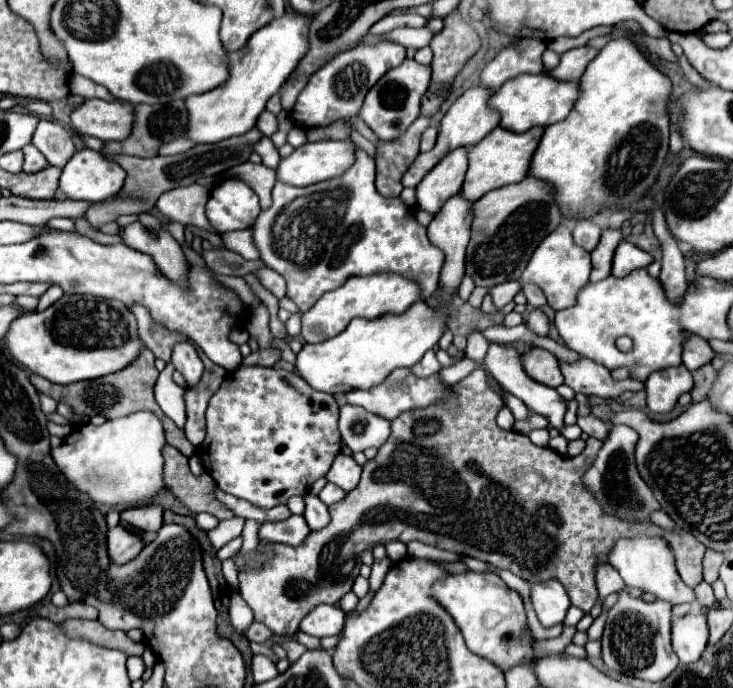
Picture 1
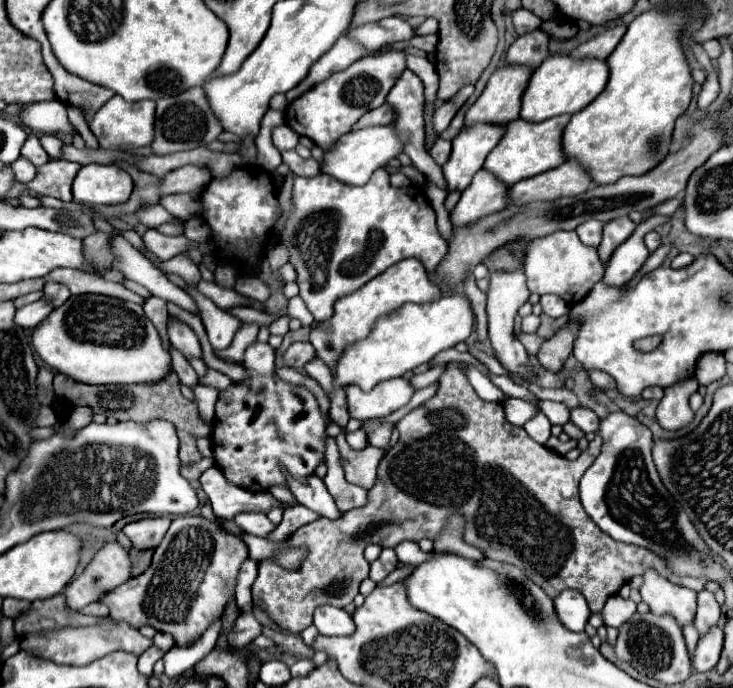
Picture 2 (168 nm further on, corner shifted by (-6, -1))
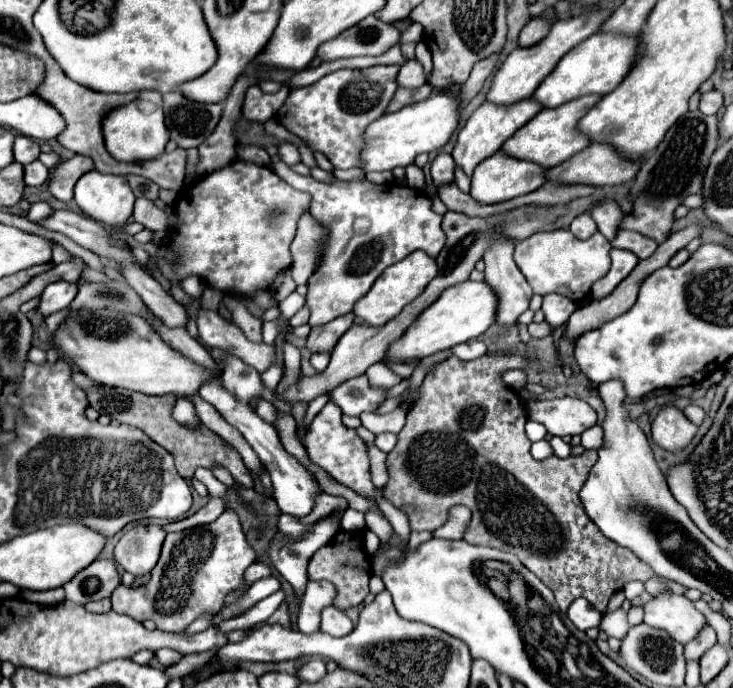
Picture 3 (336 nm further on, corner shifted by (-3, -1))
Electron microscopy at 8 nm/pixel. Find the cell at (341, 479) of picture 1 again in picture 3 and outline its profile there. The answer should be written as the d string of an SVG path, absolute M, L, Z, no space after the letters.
M374 444L368 446L368 455L370 459L370 474L372 474L372 484L380 490L384 488L386 480L388 480L388 472L386 472L386 454L380 452Z

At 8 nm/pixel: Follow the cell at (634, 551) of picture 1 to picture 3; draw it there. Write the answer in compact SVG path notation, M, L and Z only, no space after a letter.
M664 592L644 604L644 622L666 630L680 644L688 644L704 628L706 618L686 596Z

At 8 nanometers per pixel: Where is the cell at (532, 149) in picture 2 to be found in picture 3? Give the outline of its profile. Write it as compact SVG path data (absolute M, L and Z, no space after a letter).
M584 96L580 100L572 100L568 104L562 104L560 108L540 110L530 122L526 122L520 130L516 130L514 136L508 138L508 142L504 142L504 146L500 150L516 160L520 158L526 162L534 162L542 168L558 166L560 162L572 158L574 154L578 154L580 150L584 150L590 144L588 138L576 130L576 124L598 100L600 100L600 96Z

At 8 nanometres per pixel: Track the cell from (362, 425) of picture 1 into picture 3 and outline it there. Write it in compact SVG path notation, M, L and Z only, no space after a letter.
M384 432L384 434L378 434L374 444L382 450L382 452L390 452L396 444L396 434L390 434L390 432Z

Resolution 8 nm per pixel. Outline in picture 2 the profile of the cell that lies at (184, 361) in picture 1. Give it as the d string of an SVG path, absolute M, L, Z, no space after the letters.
M171 320L167 324L169 342L183 354L183 356L199 356L201 358L201 344L195 332L181 320Z

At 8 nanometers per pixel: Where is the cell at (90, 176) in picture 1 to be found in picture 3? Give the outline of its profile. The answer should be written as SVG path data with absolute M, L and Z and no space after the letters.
M90 170L76 182L74 200L86 216L102 224L122 226L132 216L136 196L128 188L126 176Z

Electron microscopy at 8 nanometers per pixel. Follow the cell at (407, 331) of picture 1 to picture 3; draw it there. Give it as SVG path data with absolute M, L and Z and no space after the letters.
M466 280L462 284L456 284L430 304L408 328L406 332L394 340L388 346L388 352L384 354L386 364L406 364L408 360L422 360L426 356L438 354L442 350L450 350L456 344L468 342L478 338L490 324L496 320L496 296L486 286L486 282L472 282Z

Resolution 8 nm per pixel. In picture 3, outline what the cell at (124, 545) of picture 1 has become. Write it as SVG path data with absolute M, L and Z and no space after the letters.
M96 558L90 566L80 570L68 584L64 584L66 600L86 604L92 600L110 598L120 584L120 574L112 560Z

